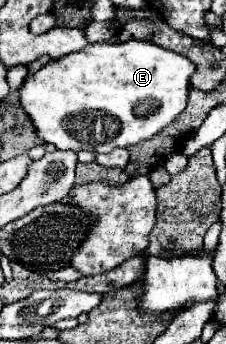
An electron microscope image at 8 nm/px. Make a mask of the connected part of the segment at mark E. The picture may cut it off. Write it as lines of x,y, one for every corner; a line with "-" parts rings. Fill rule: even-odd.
130,40
124,44
92,44
92,48
86,48
84,52
68,54
56,60
56,64
48,62
36,74
26,76
18,102
32,118
38,136
44,142
56,144
58,150
112,152
114,148
128,148
150,140
160,130
170,126
186,108
190,78
194,72
196,64
190,58
148,40

